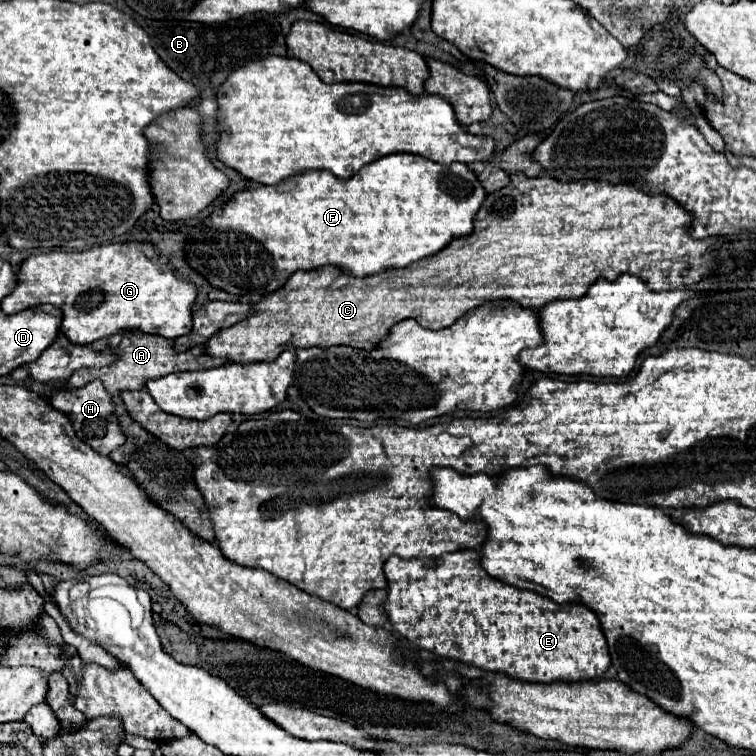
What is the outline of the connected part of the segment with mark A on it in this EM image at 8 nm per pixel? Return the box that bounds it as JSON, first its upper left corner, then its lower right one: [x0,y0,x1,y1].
[67,332,227,394]

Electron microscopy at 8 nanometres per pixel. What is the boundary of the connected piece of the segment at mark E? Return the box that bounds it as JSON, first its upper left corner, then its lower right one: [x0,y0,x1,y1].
[385,550,611,682]

